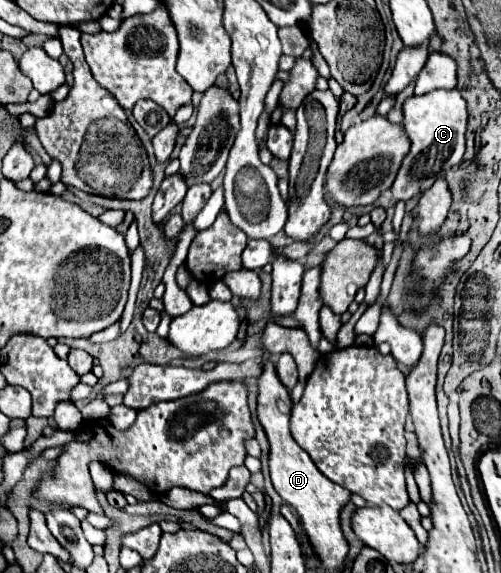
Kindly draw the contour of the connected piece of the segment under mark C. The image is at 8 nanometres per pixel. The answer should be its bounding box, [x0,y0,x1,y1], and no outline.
[391,89,467,201]

